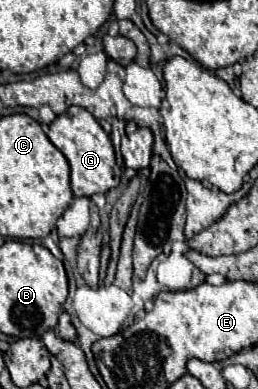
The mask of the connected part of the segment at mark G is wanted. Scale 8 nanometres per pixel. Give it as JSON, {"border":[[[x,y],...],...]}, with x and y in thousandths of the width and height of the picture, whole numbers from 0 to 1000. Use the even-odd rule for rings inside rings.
{"border":[[[271,275],[194,316],[186,357],[248,393],[271,419],[271,470],[295,506],[349,506],[364,496],[411,496],[465,470],[465,429],[450,424],[442,378],[419,342],[388,316],[318,275]]]}

